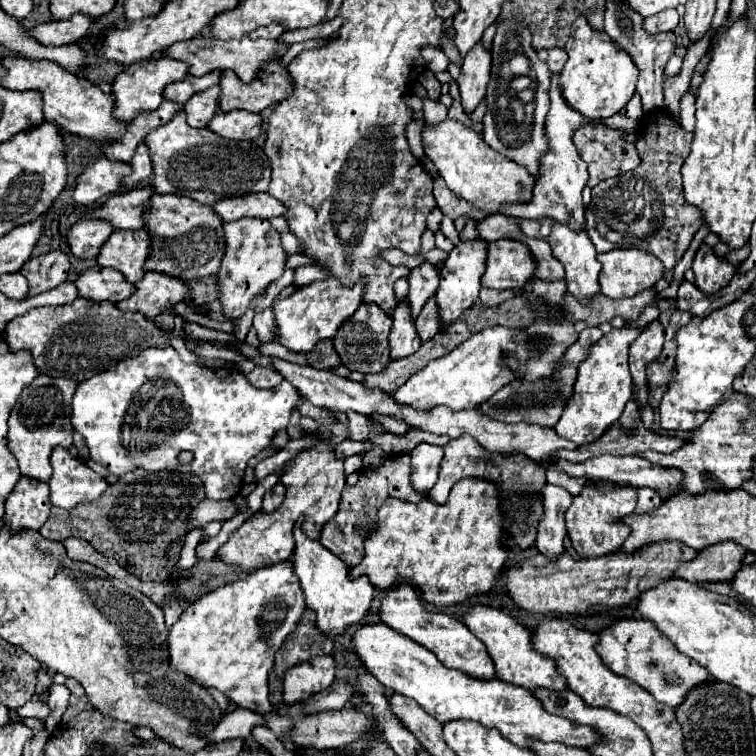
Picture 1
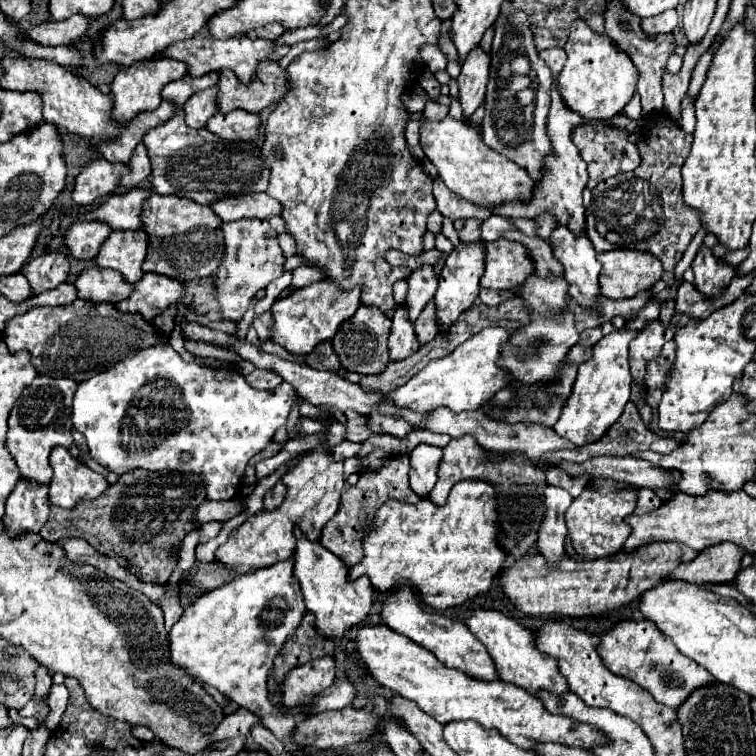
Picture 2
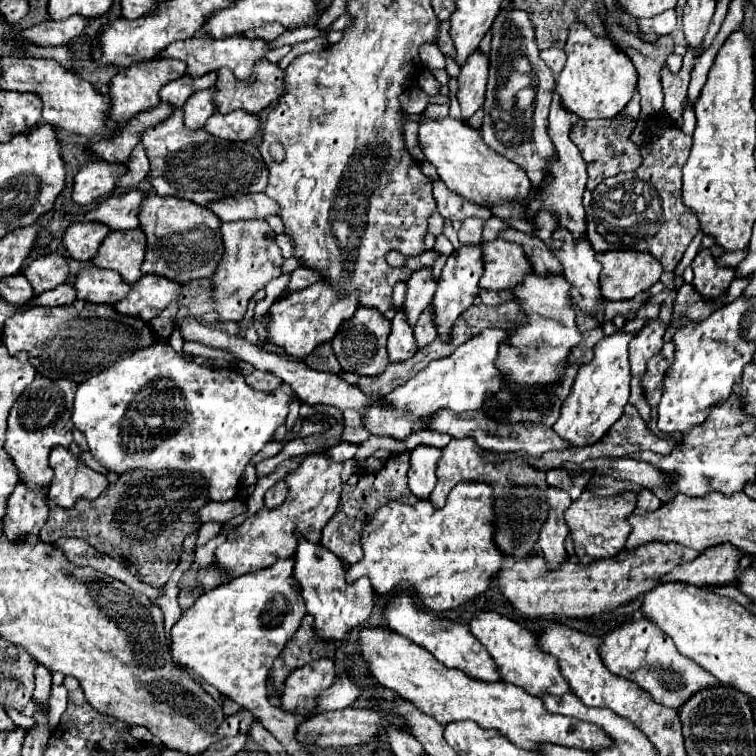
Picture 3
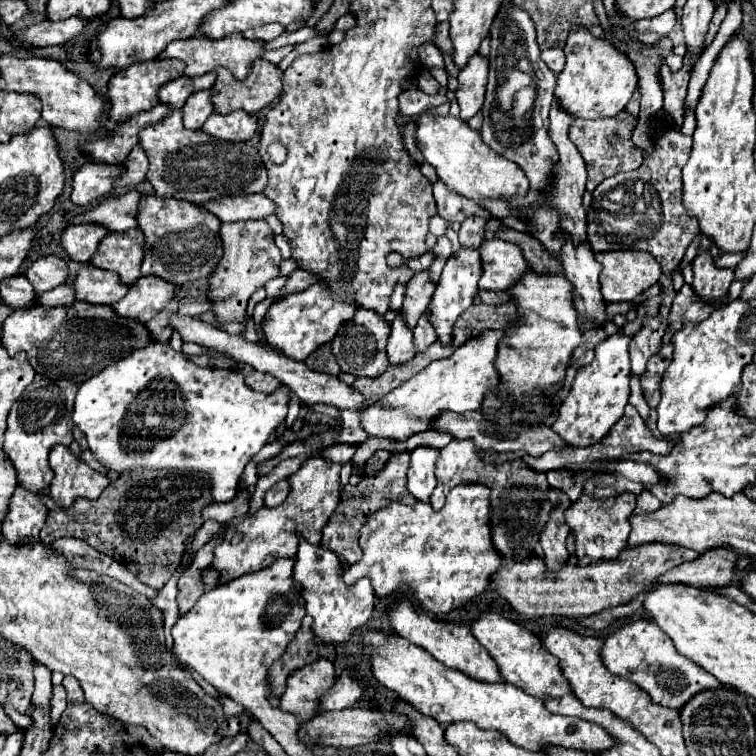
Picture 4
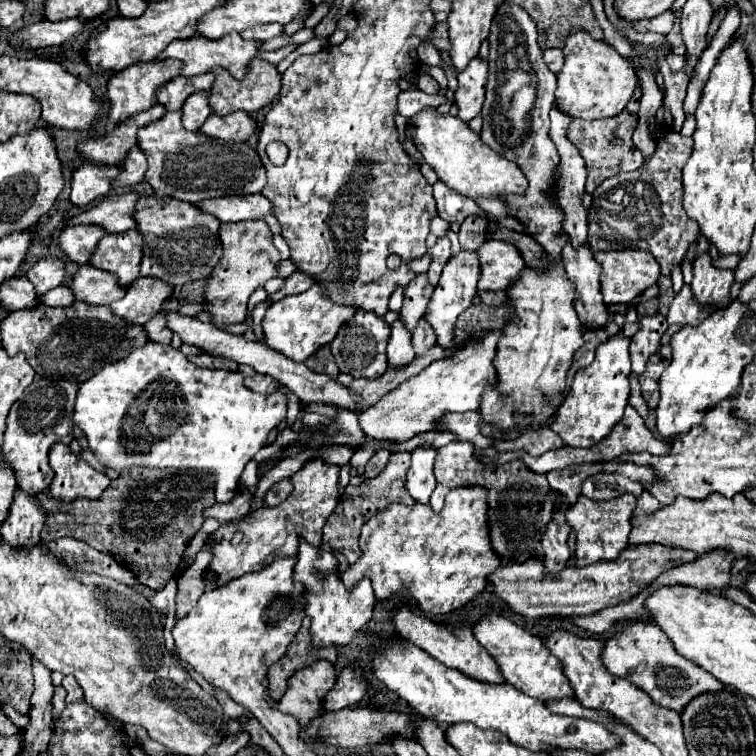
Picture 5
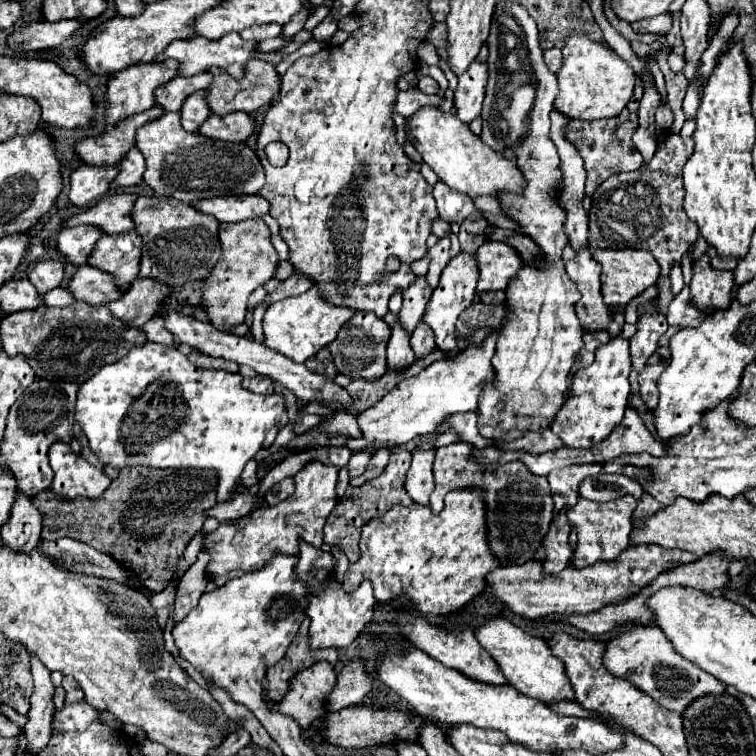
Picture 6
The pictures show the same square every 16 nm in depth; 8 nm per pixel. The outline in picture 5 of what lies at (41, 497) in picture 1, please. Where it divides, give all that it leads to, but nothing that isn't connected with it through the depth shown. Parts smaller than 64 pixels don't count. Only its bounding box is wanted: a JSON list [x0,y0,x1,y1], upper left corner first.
[2,490,44,548]

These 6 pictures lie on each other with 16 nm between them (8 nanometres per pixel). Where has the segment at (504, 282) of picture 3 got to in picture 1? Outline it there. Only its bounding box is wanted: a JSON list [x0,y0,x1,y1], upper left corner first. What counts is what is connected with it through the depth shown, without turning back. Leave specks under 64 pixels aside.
[482,238,534,290]

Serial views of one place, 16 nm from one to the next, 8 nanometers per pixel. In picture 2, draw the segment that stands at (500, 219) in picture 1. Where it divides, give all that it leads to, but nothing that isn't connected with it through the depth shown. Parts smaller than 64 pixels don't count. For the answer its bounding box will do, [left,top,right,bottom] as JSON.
[482,216,514,242]

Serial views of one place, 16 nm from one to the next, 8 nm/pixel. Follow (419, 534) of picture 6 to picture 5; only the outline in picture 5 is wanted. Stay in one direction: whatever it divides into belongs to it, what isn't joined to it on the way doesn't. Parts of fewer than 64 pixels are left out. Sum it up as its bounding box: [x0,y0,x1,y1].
[344,488,500,614]

